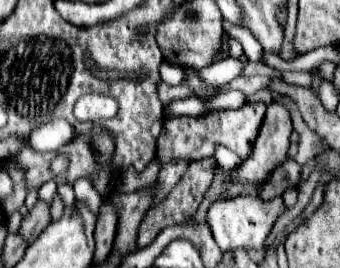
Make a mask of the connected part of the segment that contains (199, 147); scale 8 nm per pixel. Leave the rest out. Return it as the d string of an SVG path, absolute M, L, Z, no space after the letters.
M247 102L237 110L215 110L207 118L179 116L165 120L161 134L157 138L157 160L161 166L171 160L201 160L205 156L213 156L213 148L217 144L227 146L237 156L249 156L249 144L253 144L253 136L257 136L257 128L265 116L263 102Z

